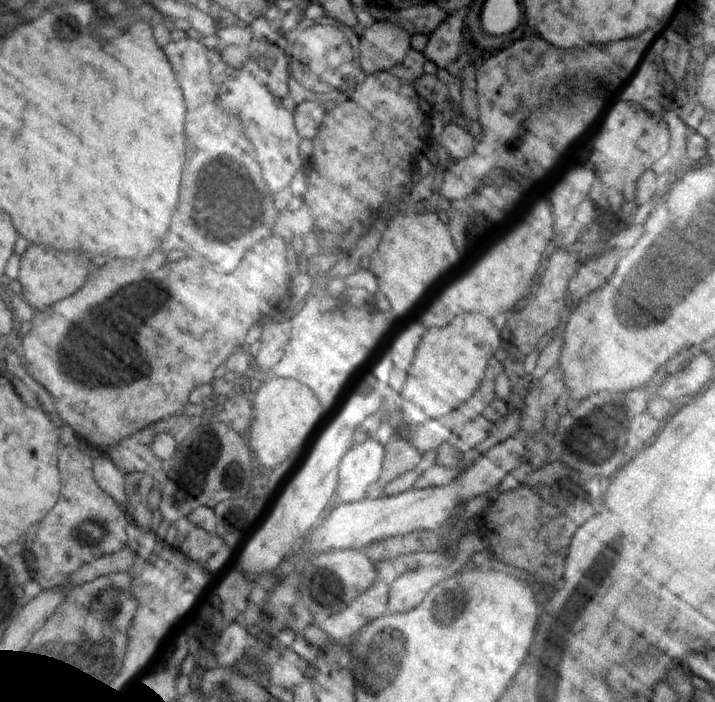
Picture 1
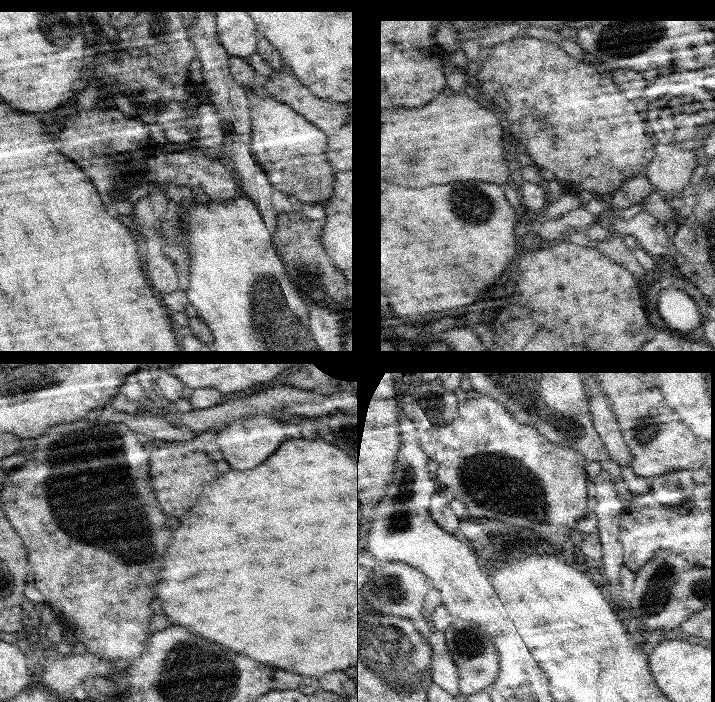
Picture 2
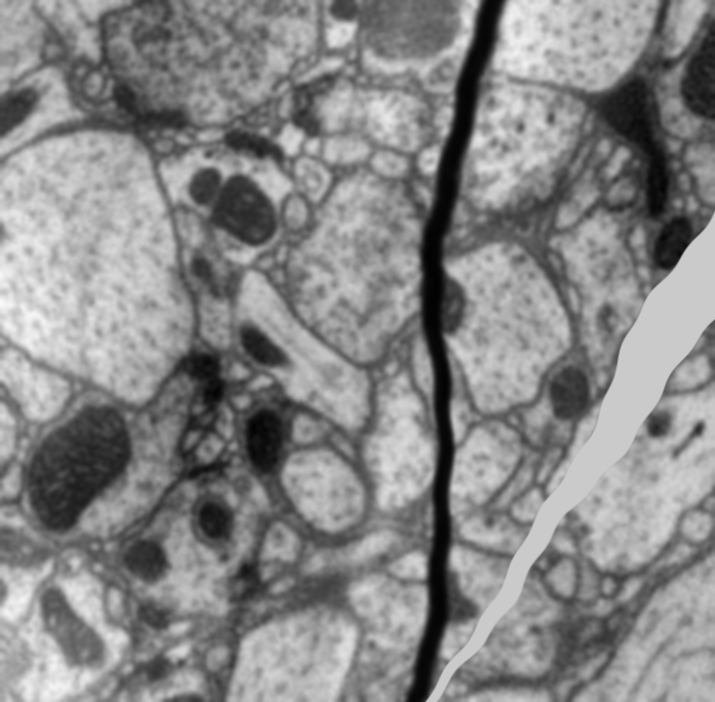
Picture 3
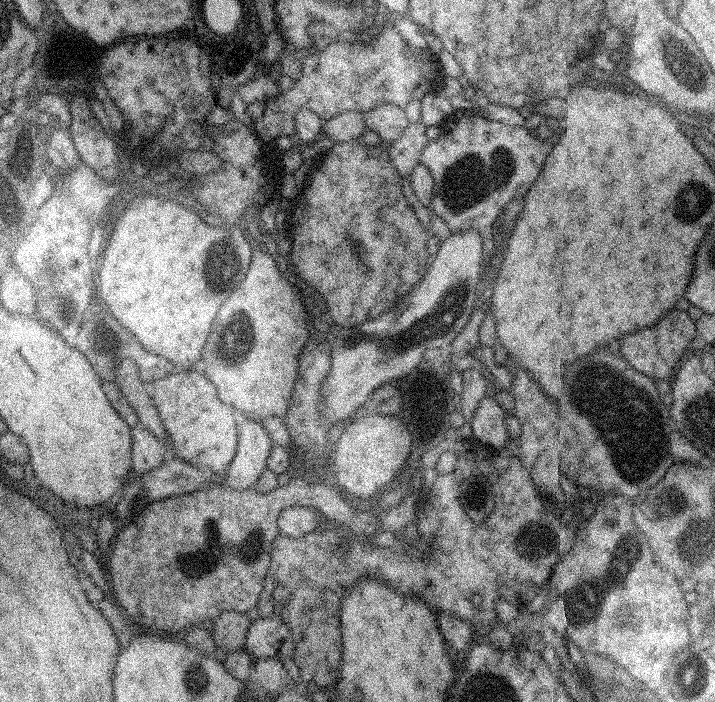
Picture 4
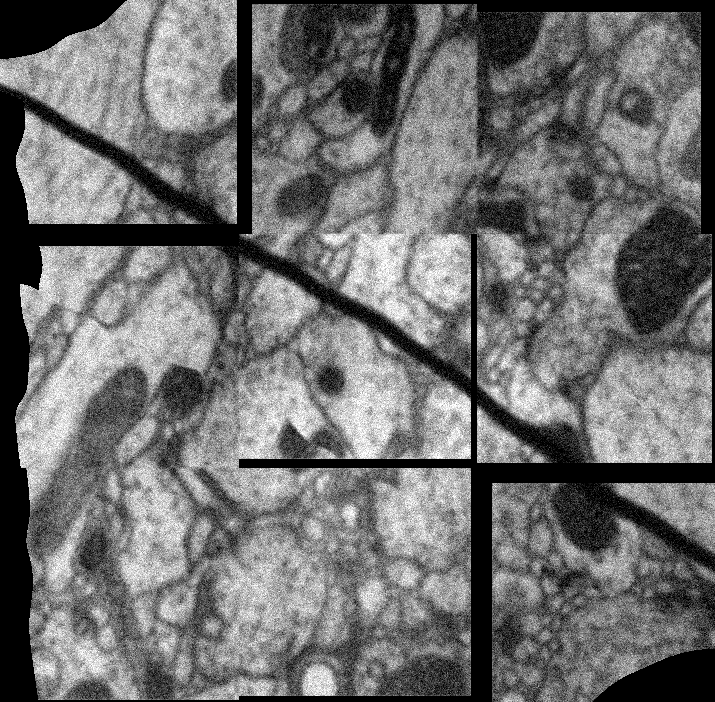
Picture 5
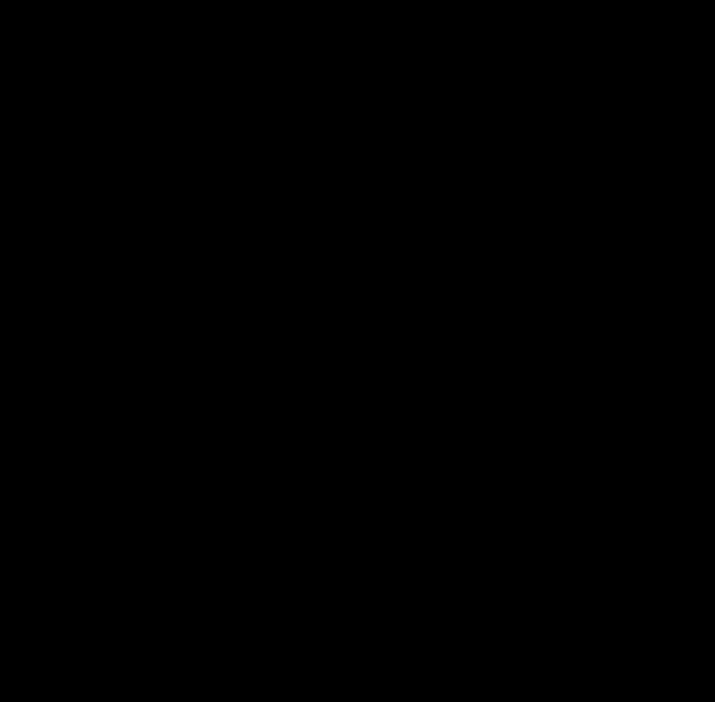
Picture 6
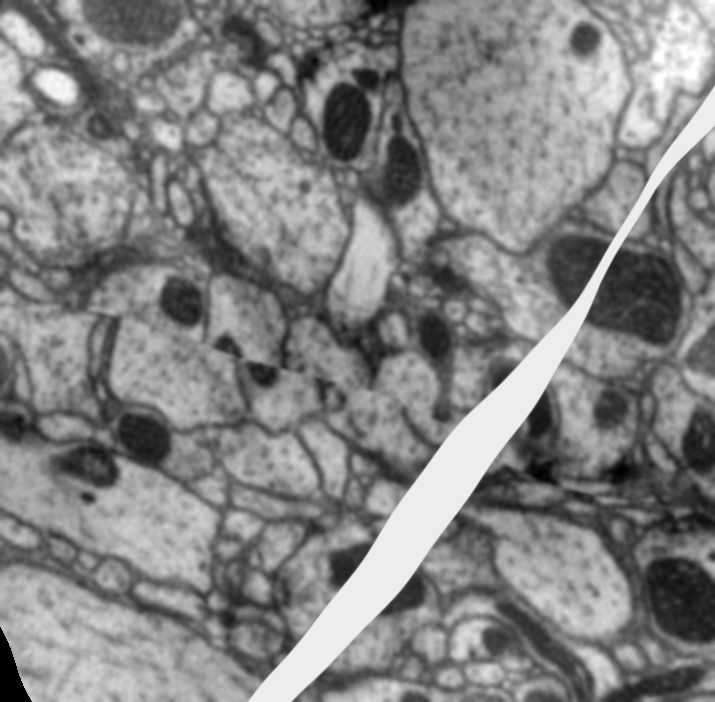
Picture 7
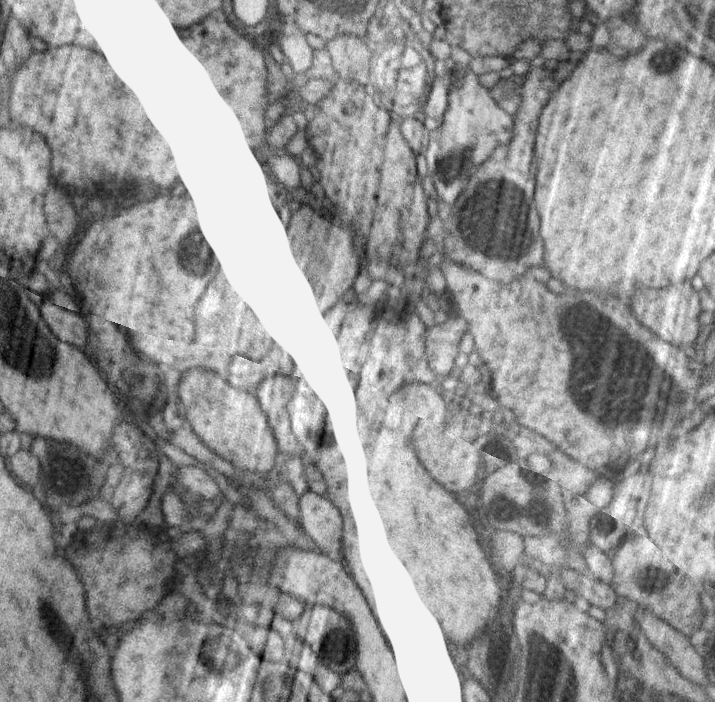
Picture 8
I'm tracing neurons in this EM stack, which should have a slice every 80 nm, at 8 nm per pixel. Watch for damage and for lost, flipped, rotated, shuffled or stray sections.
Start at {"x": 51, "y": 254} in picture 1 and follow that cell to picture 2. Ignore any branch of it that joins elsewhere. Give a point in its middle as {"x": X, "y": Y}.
{"x": 178, "y": 475}

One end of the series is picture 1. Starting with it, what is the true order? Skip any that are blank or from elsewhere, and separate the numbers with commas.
1, 8, 2, 5, 7, 3, 4

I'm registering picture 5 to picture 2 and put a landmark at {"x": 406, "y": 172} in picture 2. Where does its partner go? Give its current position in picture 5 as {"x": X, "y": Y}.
{"x": 322, "y": 381}

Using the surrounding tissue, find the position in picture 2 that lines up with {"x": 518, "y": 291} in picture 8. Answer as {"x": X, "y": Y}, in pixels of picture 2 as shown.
{"x": 144, "y": 631}

